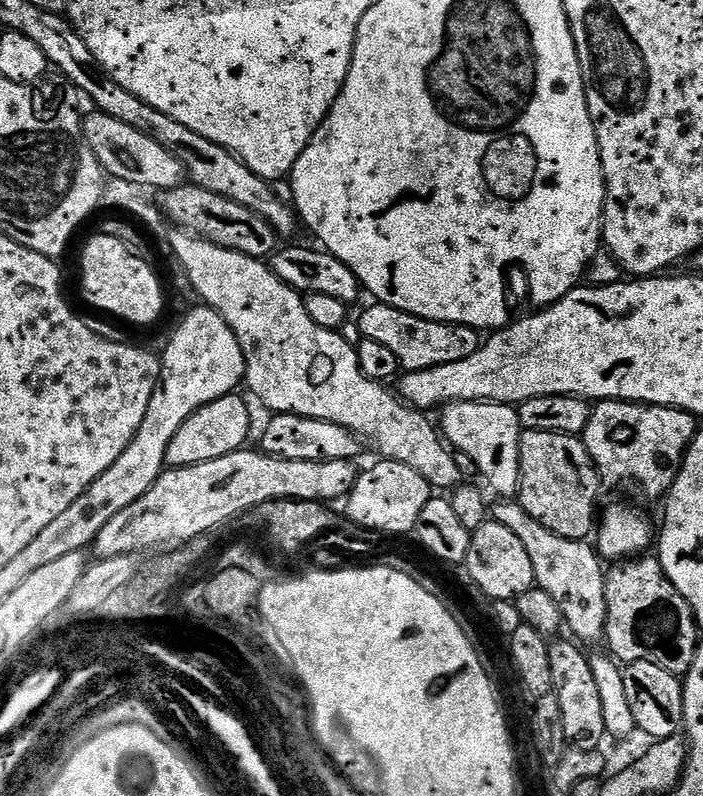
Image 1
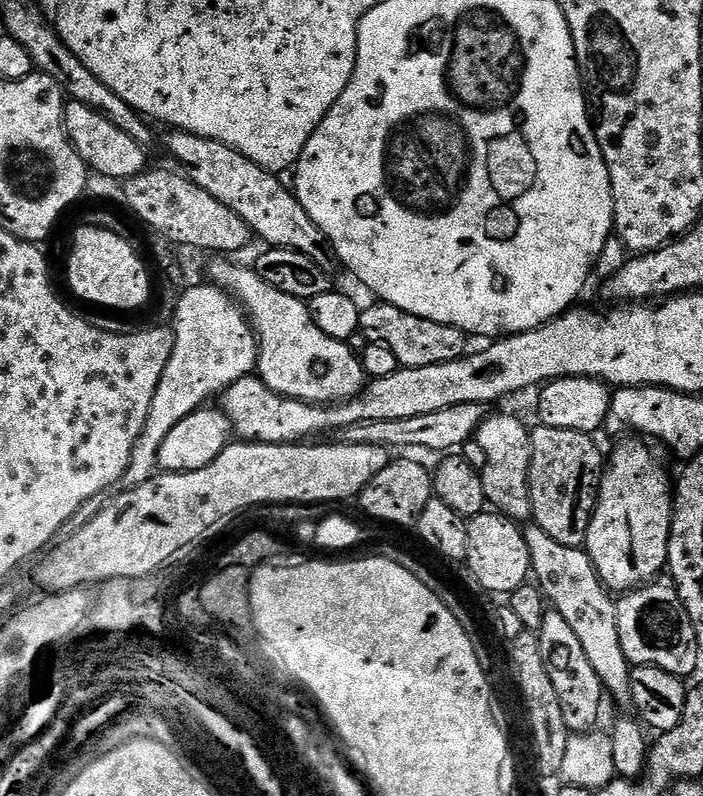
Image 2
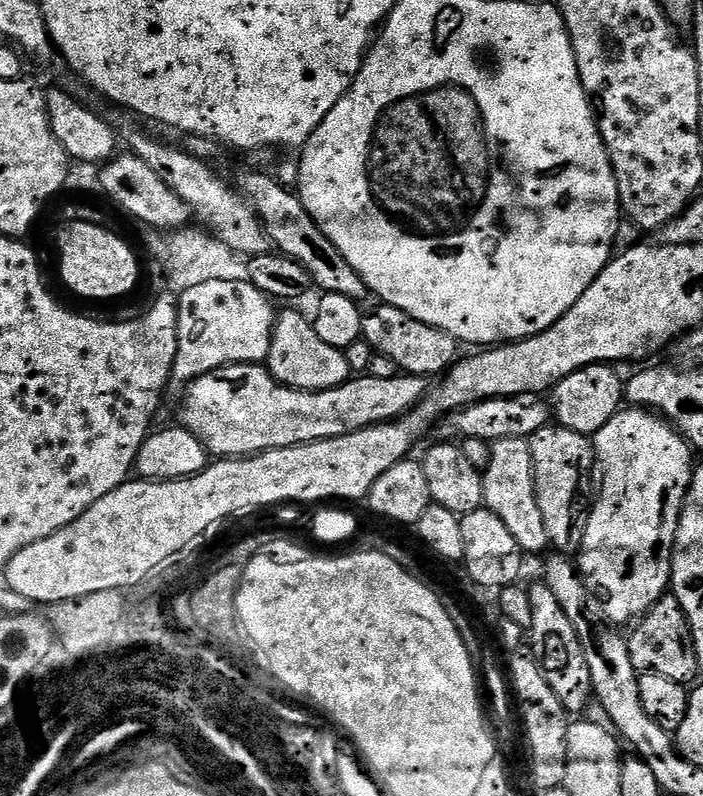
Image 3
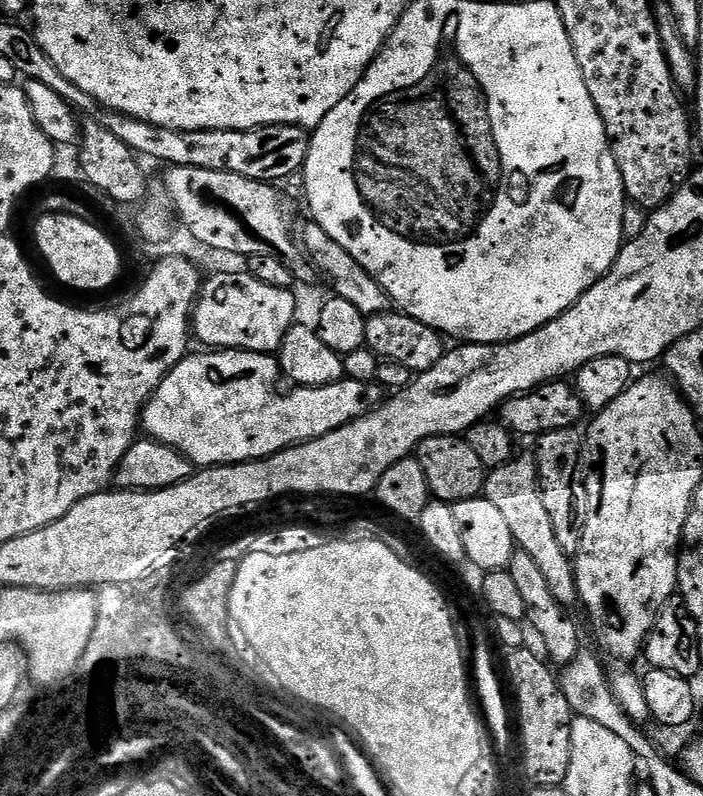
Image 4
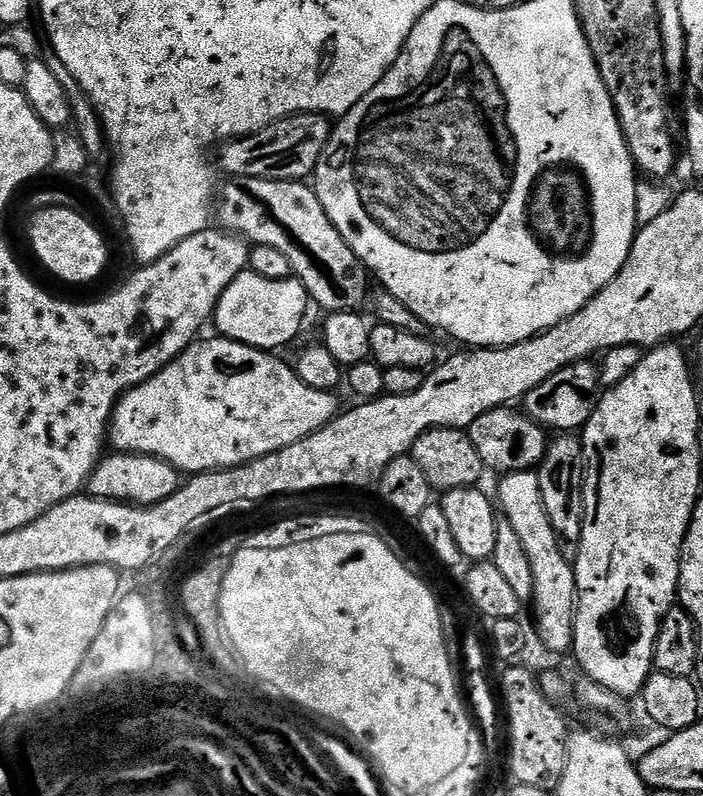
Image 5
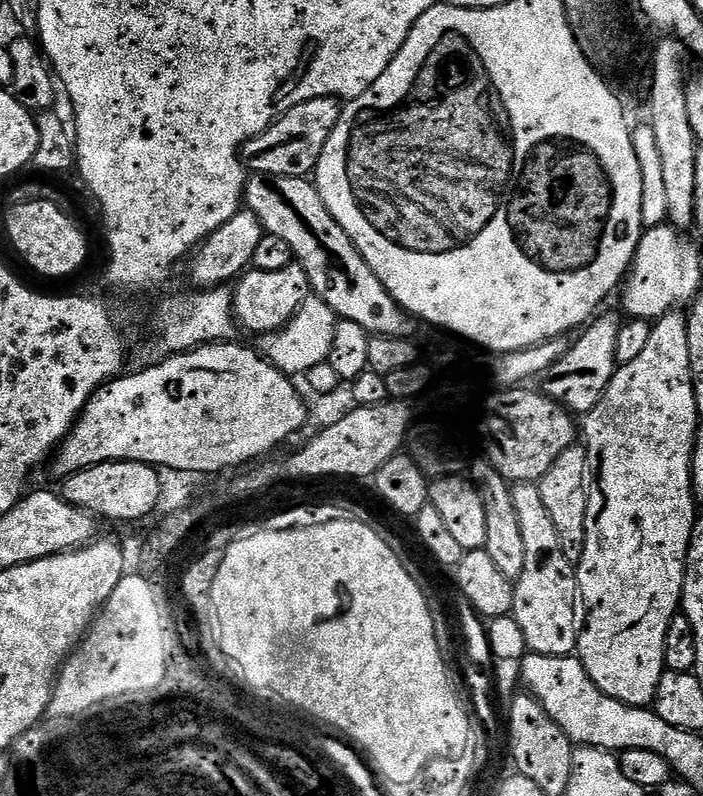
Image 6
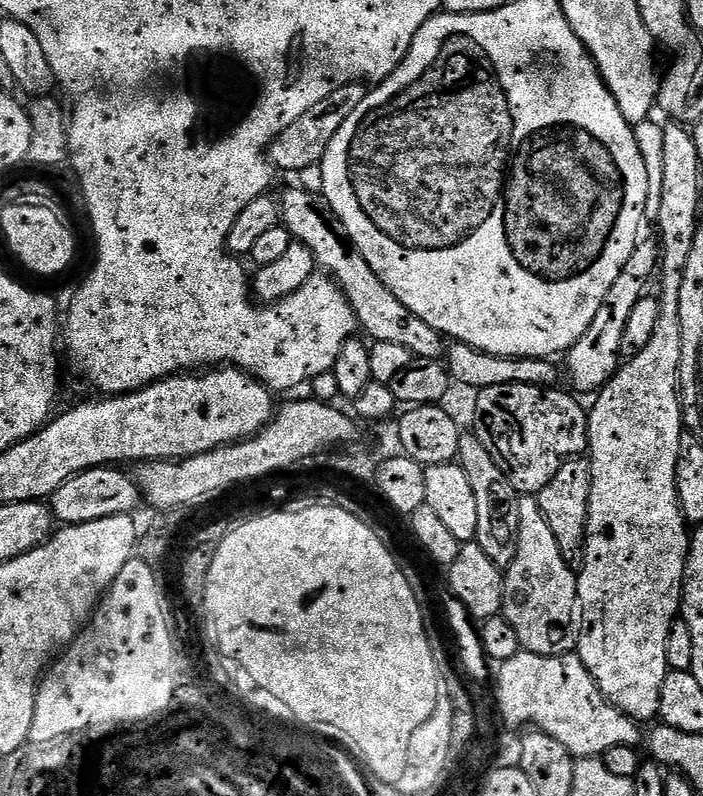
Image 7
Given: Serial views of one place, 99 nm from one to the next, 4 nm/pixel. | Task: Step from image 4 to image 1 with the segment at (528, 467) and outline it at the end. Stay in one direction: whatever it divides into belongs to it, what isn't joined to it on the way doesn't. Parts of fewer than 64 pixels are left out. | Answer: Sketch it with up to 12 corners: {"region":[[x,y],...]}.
{"region":[[462,400],[438,424],[500,498],[520,490],[519,411]]}

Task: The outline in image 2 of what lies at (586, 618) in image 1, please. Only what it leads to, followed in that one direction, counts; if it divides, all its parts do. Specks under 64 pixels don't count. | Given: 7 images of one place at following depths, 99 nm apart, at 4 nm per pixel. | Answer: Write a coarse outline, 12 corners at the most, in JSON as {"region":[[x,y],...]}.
{"region":[[523,529],[545,601],[605,693],[631,705],[617,601],[584,548]]}

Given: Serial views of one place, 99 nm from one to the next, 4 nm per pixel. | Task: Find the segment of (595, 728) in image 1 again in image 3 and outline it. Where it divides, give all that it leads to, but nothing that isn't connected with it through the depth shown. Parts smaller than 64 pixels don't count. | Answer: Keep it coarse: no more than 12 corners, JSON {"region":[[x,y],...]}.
{"region":[[529,583],[531,655],[569,714],[593,693],[582,642],[550,586]]}

